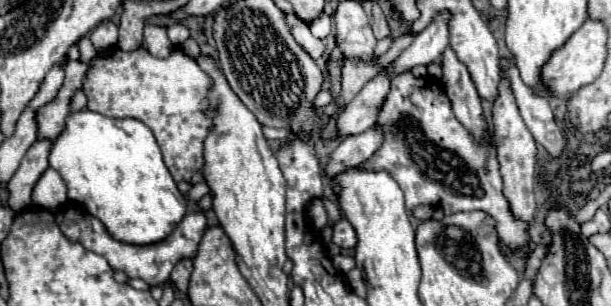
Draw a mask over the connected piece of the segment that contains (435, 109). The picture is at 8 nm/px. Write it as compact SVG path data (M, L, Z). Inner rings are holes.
M410 70L394 76L390 92L378 110L376 126L382 128L384 142L378 152L358 168L388 172L400 184L408 210L420 204L436 206L436 202L444 214L482 210L494 216L498 236L510 248L528 244L528 226L514 218L508 200L502 194L494 142L480 144L474 140L474 136L456 120L450 98L436 78L416 78Z

